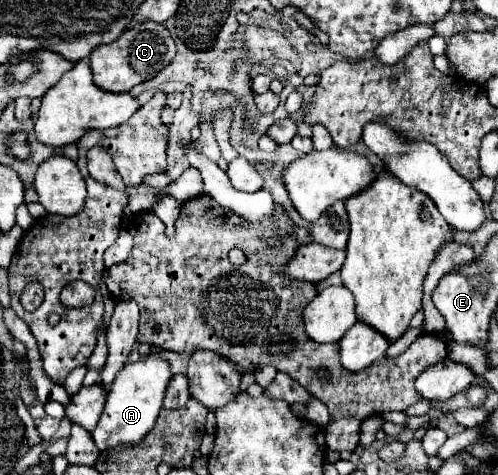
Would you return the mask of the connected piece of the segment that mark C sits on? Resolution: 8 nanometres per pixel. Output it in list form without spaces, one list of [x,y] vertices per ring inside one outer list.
[[[148,21],[124,31],[116,41],[96,47],[90,55],[90,69],[94,75],[94,83],[100,89],[120,93],[120,91],[130,91],[134,85],[156,77],[156,73],[164,69],[174,59],[174,55],[176,55],[176,45],[168,29],[164,29],[160,23]]]

